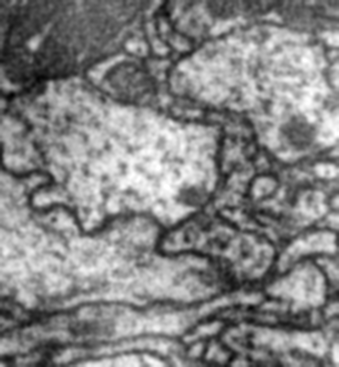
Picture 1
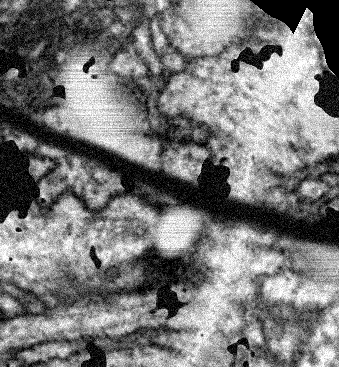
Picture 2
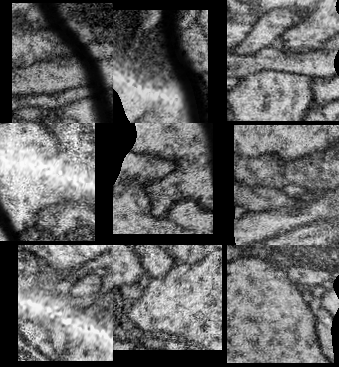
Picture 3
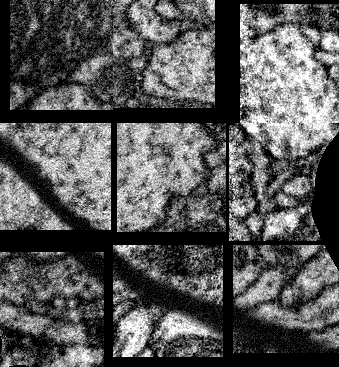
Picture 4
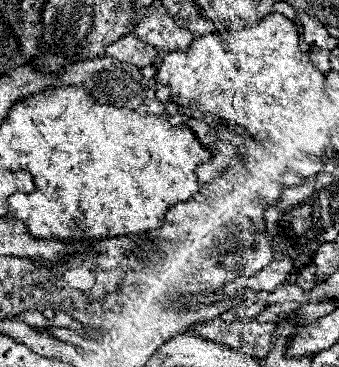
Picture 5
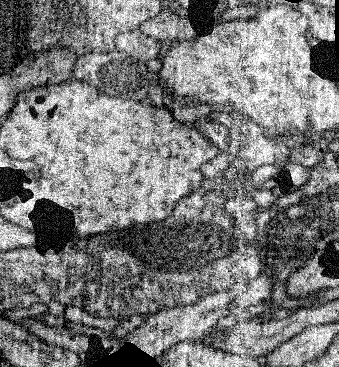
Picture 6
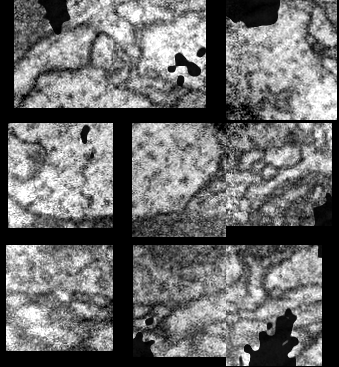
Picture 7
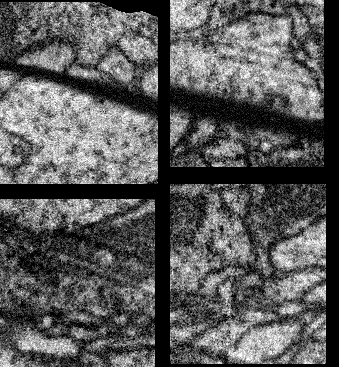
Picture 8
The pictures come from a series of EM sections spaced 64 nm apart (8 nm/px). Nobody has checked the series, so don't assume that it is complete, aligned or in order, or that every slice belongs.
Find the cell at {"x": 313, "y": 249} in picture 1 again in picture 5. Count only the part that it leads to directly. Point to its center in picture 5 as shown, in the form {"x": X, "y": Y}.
{"x": 274, "y": 275}

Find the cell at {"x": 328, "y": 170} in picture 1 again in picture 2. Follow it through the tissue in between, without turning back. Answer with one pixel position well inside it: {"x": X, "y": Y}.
{"x": 311, "y": 189}

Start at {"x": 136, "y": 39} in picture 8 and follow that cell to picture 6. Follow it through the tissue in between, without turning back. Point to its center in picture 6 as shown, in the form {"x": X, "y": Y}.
{"x": 167, "y": 27}

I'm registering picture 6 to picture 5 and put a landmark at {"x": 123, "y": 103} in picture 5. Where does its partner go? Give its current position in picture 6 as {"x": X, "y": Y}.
{"x": 130, "y": 96}

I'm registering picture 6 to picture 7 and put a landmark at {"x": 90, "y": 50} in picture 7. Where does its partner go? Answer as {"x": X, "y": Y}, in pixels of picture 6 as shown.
{"x": 76, "y": 64}

